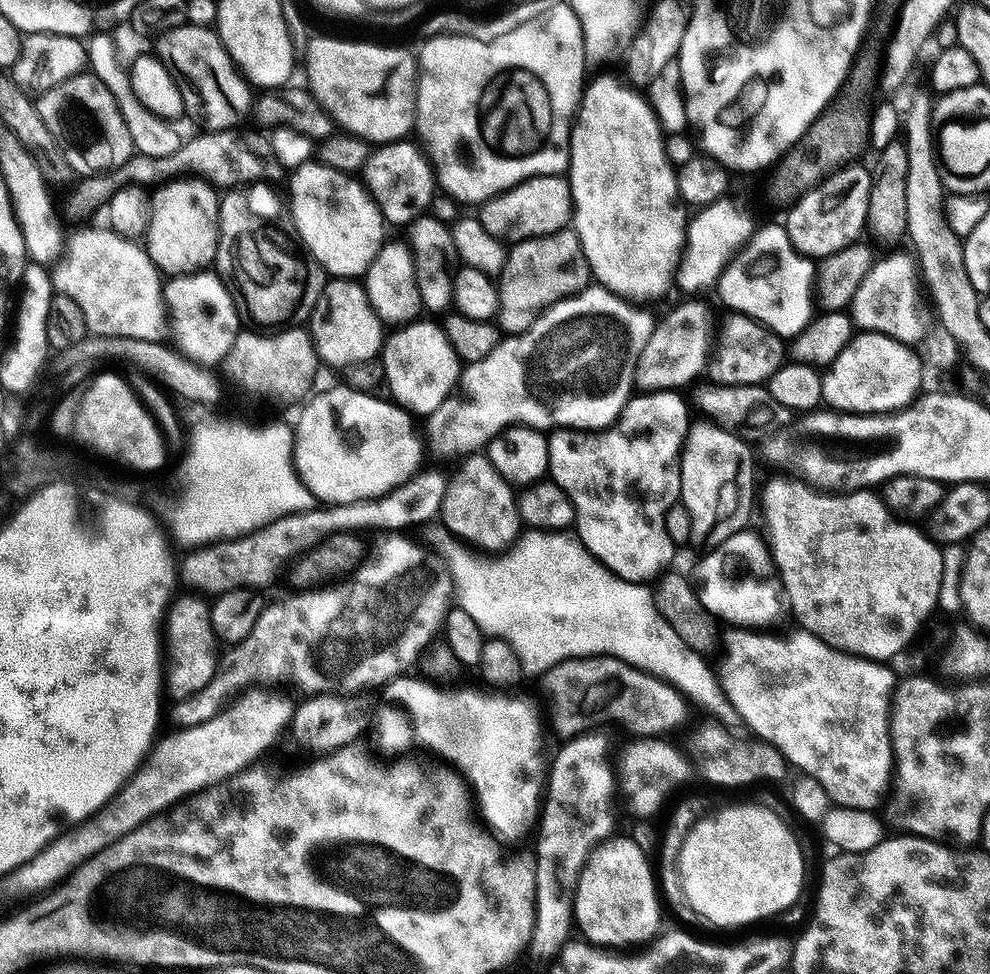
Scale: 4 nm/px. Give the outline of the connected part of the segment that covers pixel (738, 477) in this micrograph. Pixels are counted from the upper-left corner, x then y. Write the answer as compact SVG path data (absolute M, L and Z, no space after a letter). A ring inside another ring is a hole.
M711 422L700 423L704 424L693 423L684 439L684 453L680 455L679 503L690 510L692 540L700 540L701 549L711 550L749 527L756 468L752 465L749 441L743 435L728 432Z

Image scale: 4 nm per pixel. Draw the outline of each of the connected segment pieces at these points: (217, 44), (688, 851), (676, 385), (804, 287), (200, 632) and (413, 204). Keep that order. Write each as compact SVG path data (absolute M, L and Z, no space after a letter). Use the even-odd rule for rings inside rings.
M189 22L161 32L154 40L154 55L173 72L174 82L182 94L185 113L201 120L205 129L226 132L235 129L236 123L247 112L249 115L253 111L254 92L249 81L233 64L232 56L225 50L219 35L211 27L208 28Z
M732 804L729 808L718 809L713 816L711 814L701 816L699 822L690 830L690 834L686 834L680 851L680 881L688 904L700 915L701 921L709 920L710 923L717 924L720 928L740 928L743 924L764 920L767 916L774 915L775 912L786 911L799 898L800 891L804 888L804 852L800 849L799 838L788 829L787 822L774 809L763 808L760 804Z
M684 298L681 304L674 305L661 320L659 317L646 346L642 346L642 354L638 354L638 366L634 370L635 387L640 392L687 389L693 382L699 381L707 369L713 340L714 320L712 324L707 306L700 298Z
M783 223L764 224L729 260L714 285L722 303L733 313L749 316L781 338L797 336L814 319L816 264L790 242Z
M187 595L182 600L173 599L166 613L166 692L172 695L173 701L185 700L202 690L218 670L218 641L210 622L210 607L200 601L203 599L199 595Z
M402 139L379 145L375 150L369 151L368 160L362 169L362 183L389 225L407 226L416 217L425 215L431 206L432 197L438 192L427 156L415 143L408 143L407 139Z

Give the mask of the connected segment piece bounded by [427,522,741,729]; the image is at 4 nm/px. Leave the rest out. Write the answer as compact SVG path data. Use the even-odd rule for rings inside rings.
M433 523L428 530L427 543L448 567L455 603L466 610L474 622L478 622L485 637L505 640L514 654L518 654L518 662L529 677L539 678L563 660L578 660L581 656L613 656L672 685L693 705L701 704L712 715L709 717L715 718L725 728L735 729L741 723L740 715L720 688L717 673L708 669L704 661L707 659L701 653L686 646L686 642L674 634L674 626L670 626L658 610L653 589L647 583L615 576L589 554L575 535L567 531L528 530L511 548L499 554L481 554L453 536L443 523Z

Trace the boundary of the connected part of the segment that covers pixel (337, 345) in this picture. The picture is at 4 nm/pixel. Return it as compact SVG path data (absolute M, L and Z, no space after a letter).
M332 278L325 283L310 317L312 345L321 365L343 370L358 362L377 359L386 339L385 325L370 306L363 283L356 278Z

